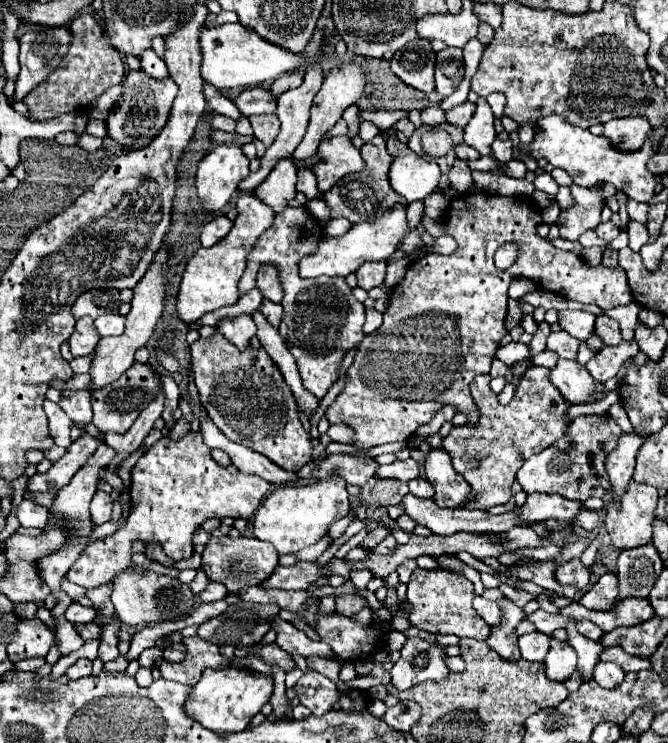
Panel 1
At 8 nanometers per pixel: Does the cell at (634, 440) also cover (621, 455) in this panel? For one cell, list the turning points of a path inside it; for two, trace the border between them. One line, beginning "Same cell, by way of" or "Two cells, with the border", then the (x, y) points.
Same cell, by way of (626, 448)

